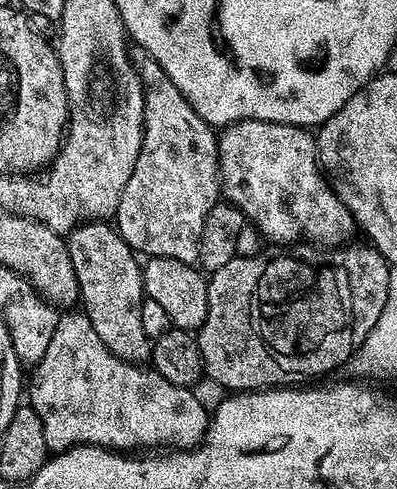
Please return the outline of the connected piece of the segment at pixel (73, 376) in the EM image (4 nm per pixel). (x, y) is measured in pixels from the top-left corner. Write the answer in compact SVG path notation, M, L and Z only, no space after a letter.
M85 312L67 313L70 314L59 320L52 343L48 343L48 351L44 351L44 359L36 367L38 378L30 397L28 393L29 404L44 423L47 450L65 451L76 445L96 445L99 449L130 451L135 441L138 445L171 445L171 450L189 451L205 438L208 412L200 406L190 387L173 385L149 368L121 361L104 347Z

